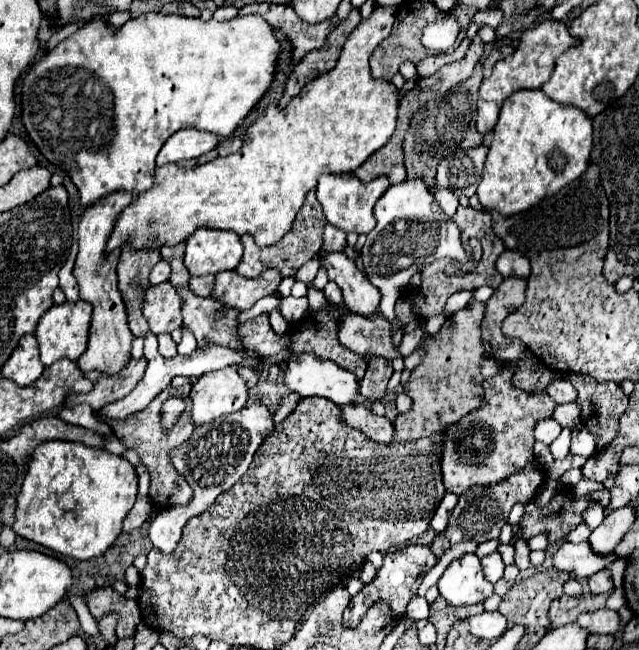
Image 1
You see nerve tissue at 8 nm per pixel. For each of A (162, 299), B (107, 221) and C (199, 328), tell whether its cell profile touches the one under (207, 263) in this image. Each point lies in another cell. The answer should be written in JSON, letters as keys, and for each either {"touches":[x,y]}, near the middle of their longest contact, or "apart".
{"A":"apart","B":"apart","C":{"touches":[183,261]}}

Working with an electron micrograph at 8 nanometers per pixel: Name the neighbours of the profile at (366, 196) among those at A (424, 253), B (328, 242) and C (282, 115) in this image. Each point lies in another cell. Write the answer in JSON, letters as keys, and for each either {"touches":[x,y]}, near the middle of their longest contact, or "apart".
{"A":{"touches":[373,208]},"B":{"touches":[336,227]},"C":{"touches":[333,173]}}

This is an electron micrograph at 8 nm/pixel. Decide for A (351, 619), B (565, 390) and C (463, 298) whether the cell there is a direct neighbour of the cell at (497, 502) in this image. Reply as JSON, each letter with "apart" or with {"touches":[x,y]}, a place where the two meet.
{"A":{"touches":[433,552]},"B":"apart","C":"apart"}

